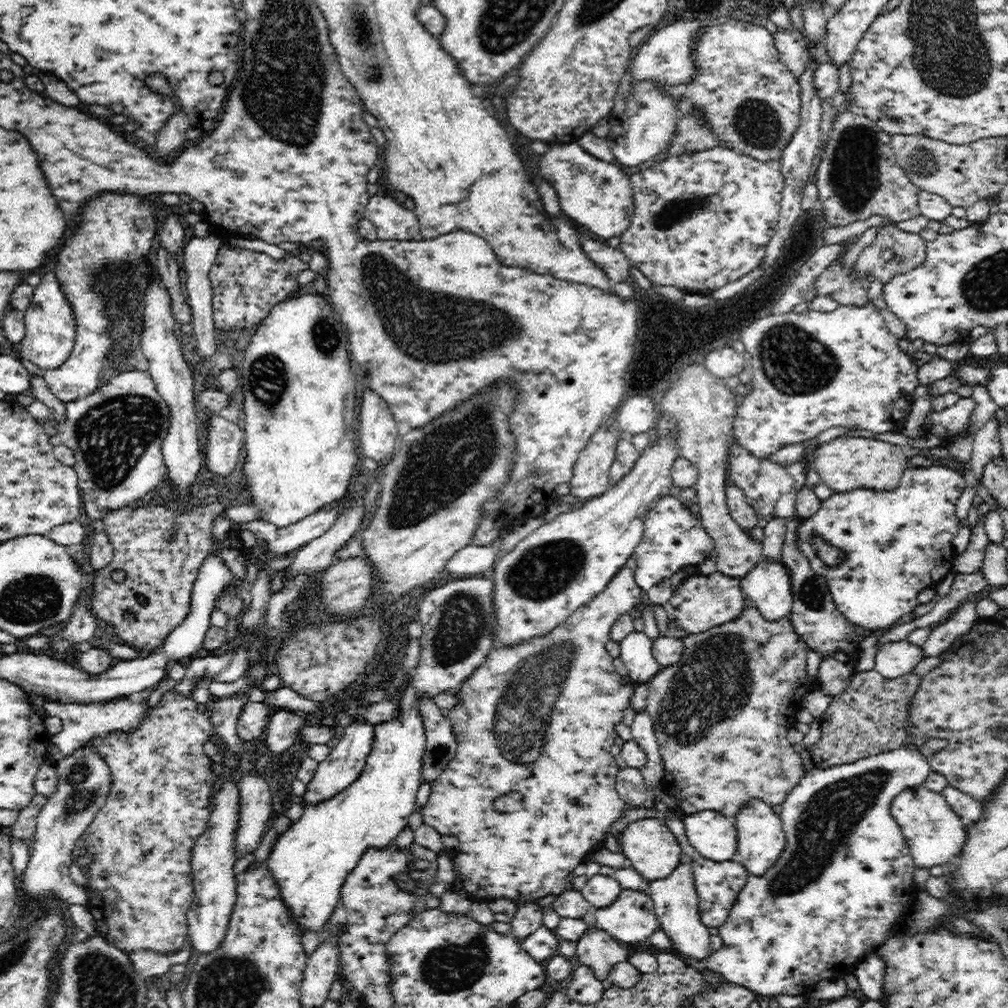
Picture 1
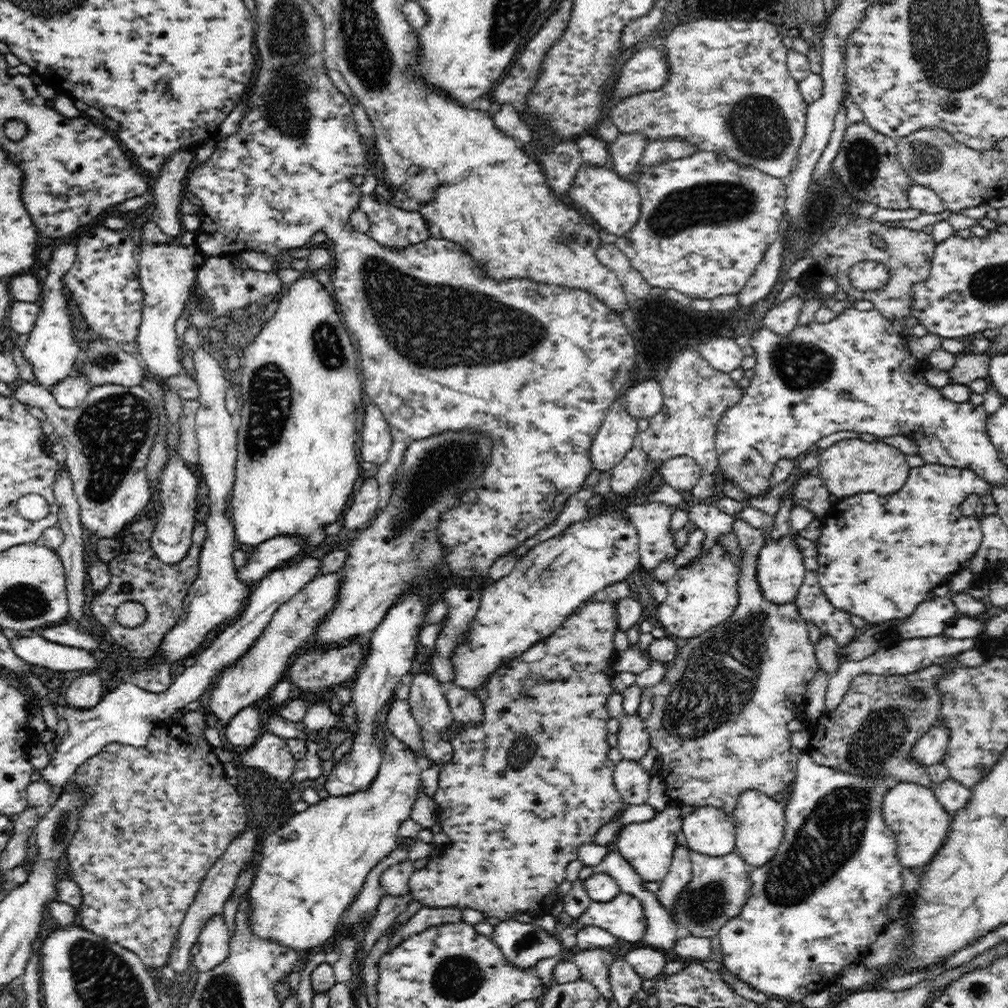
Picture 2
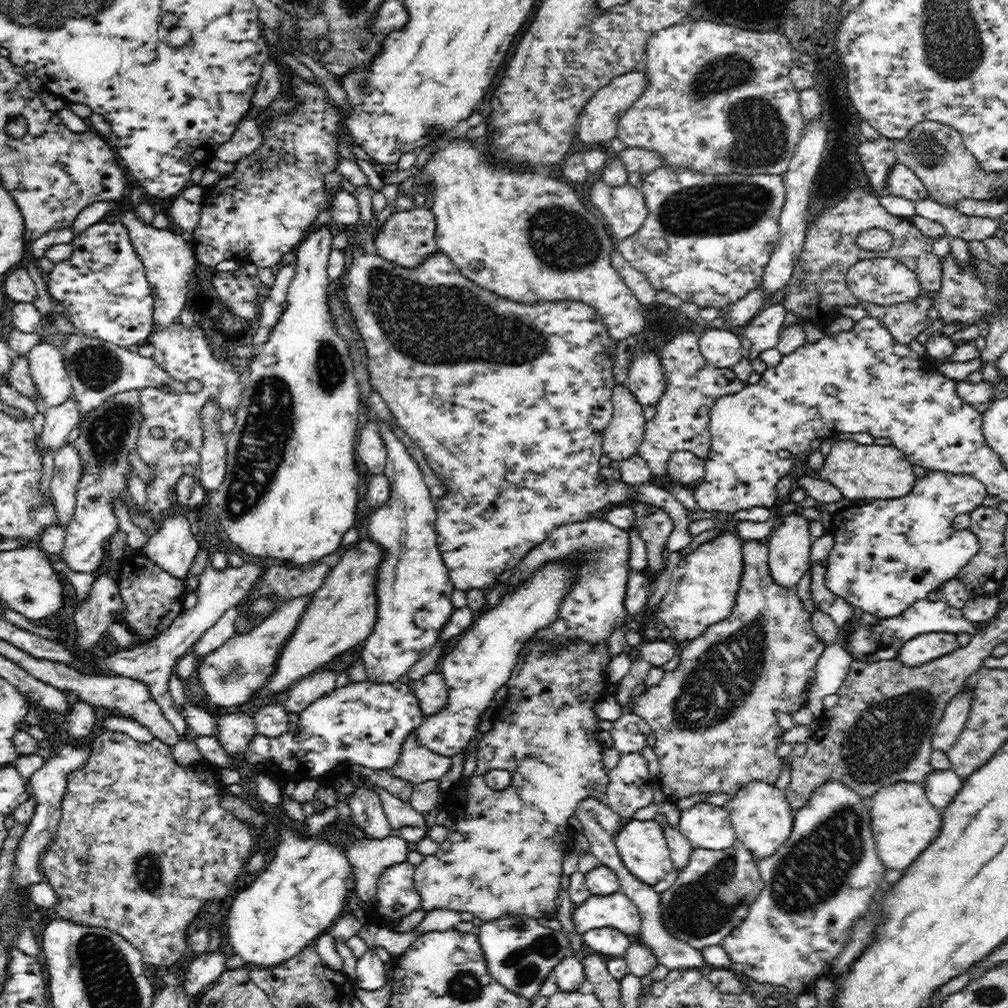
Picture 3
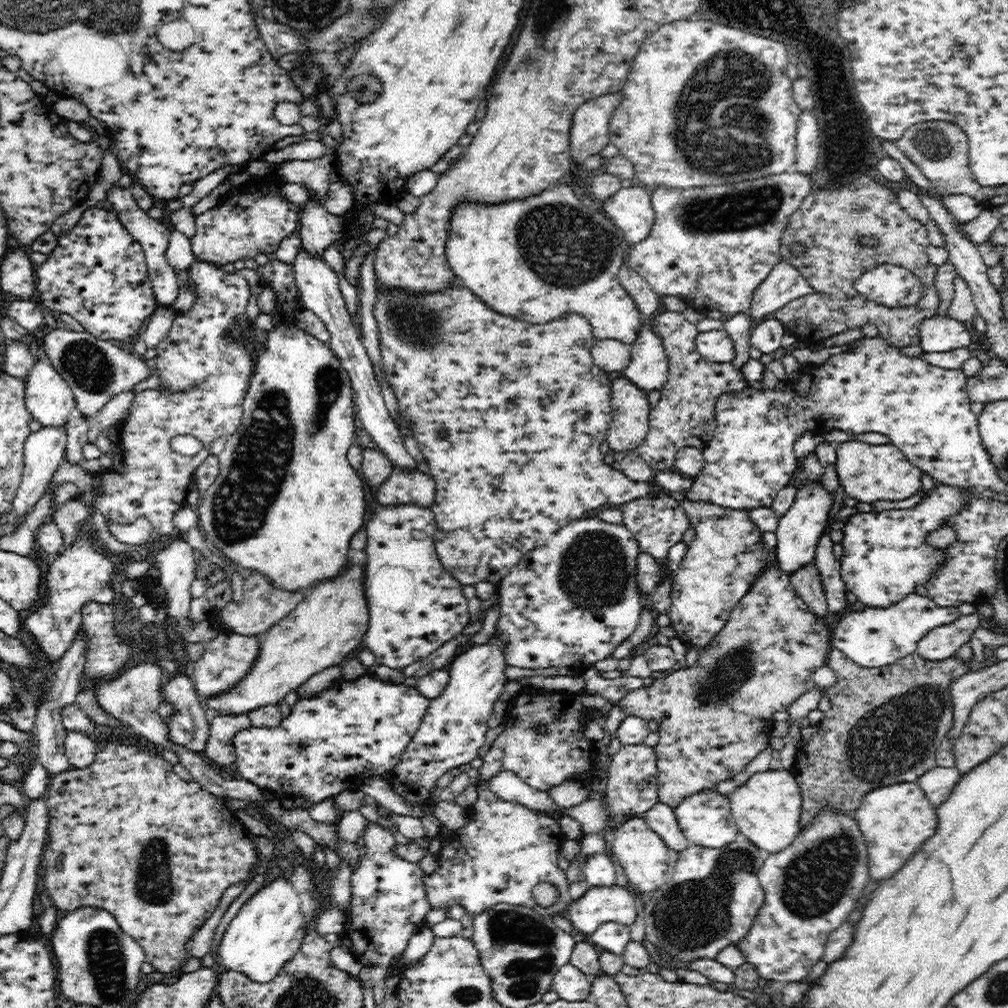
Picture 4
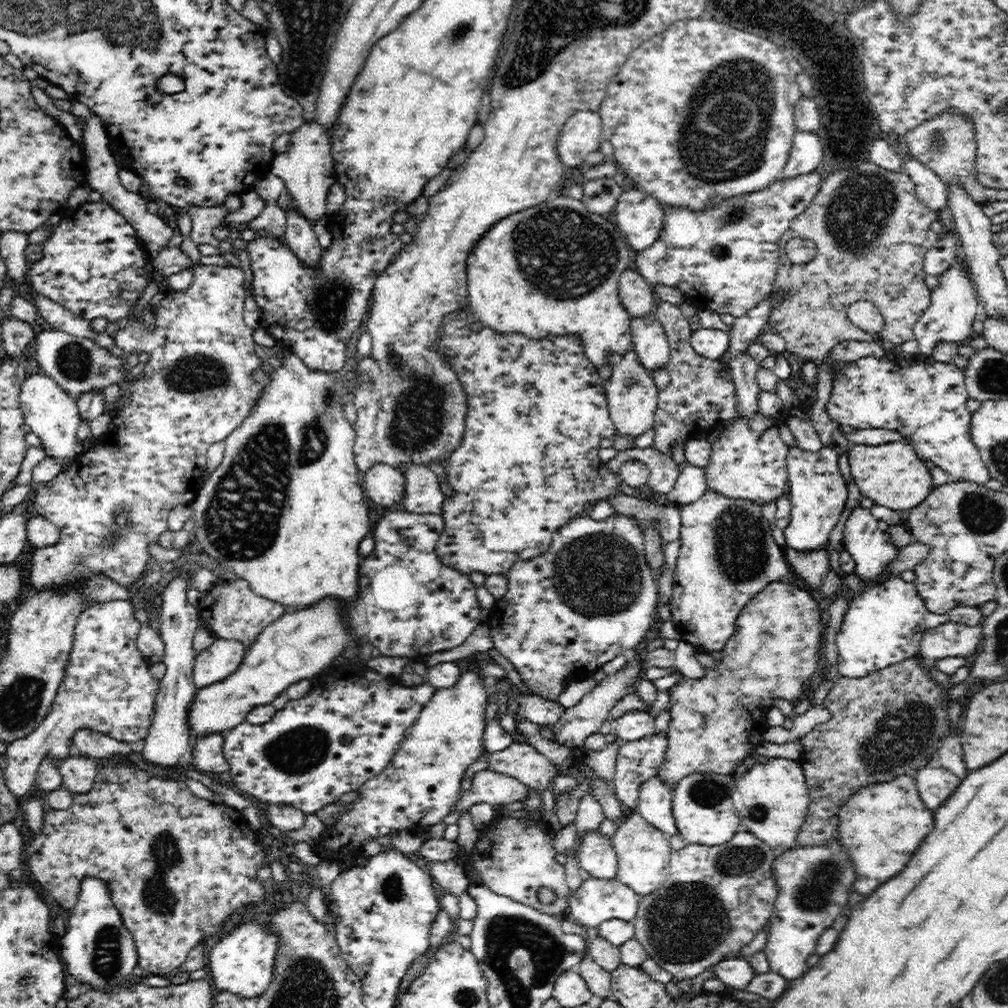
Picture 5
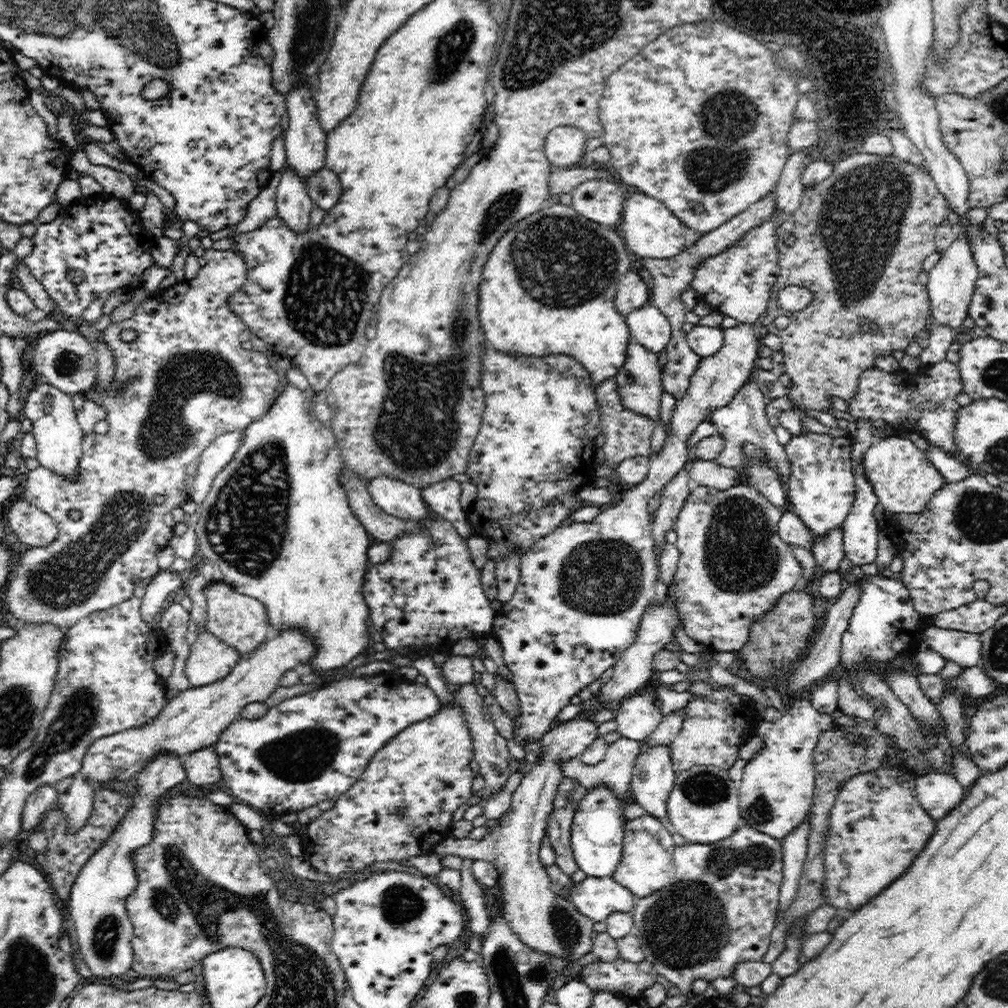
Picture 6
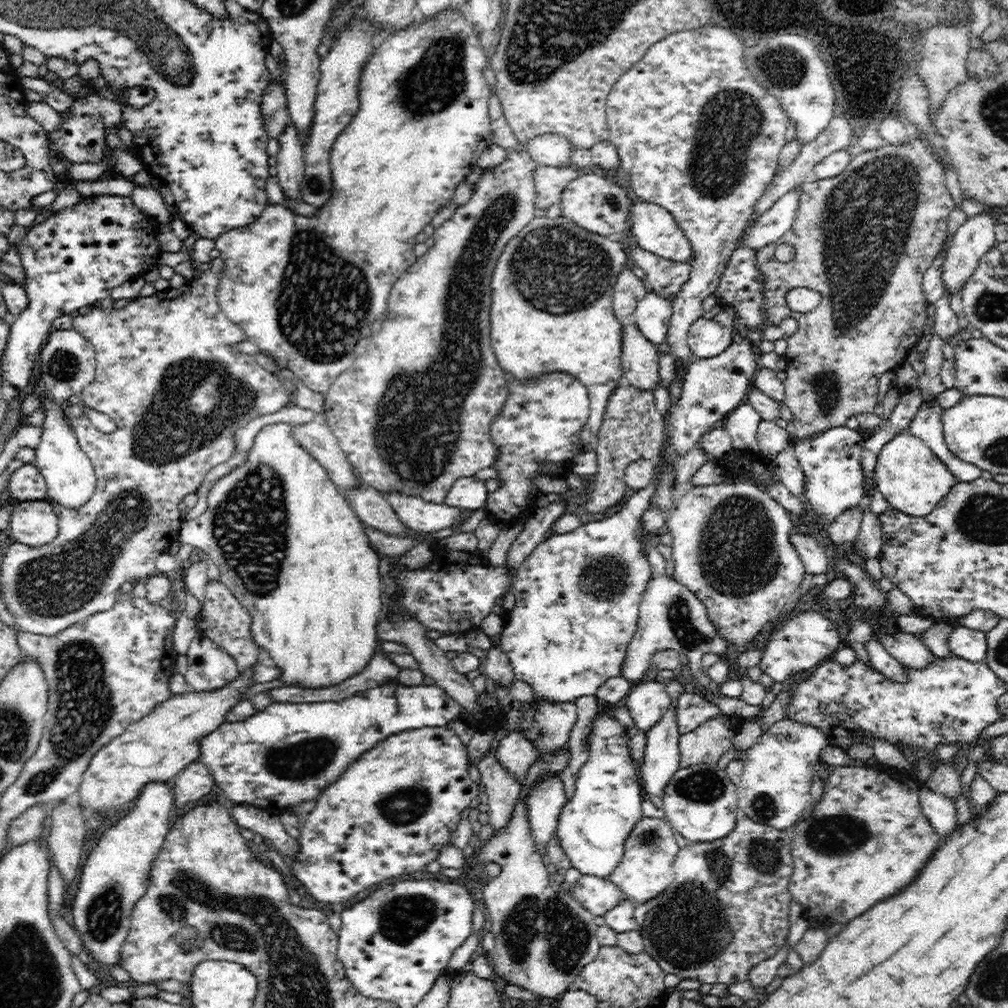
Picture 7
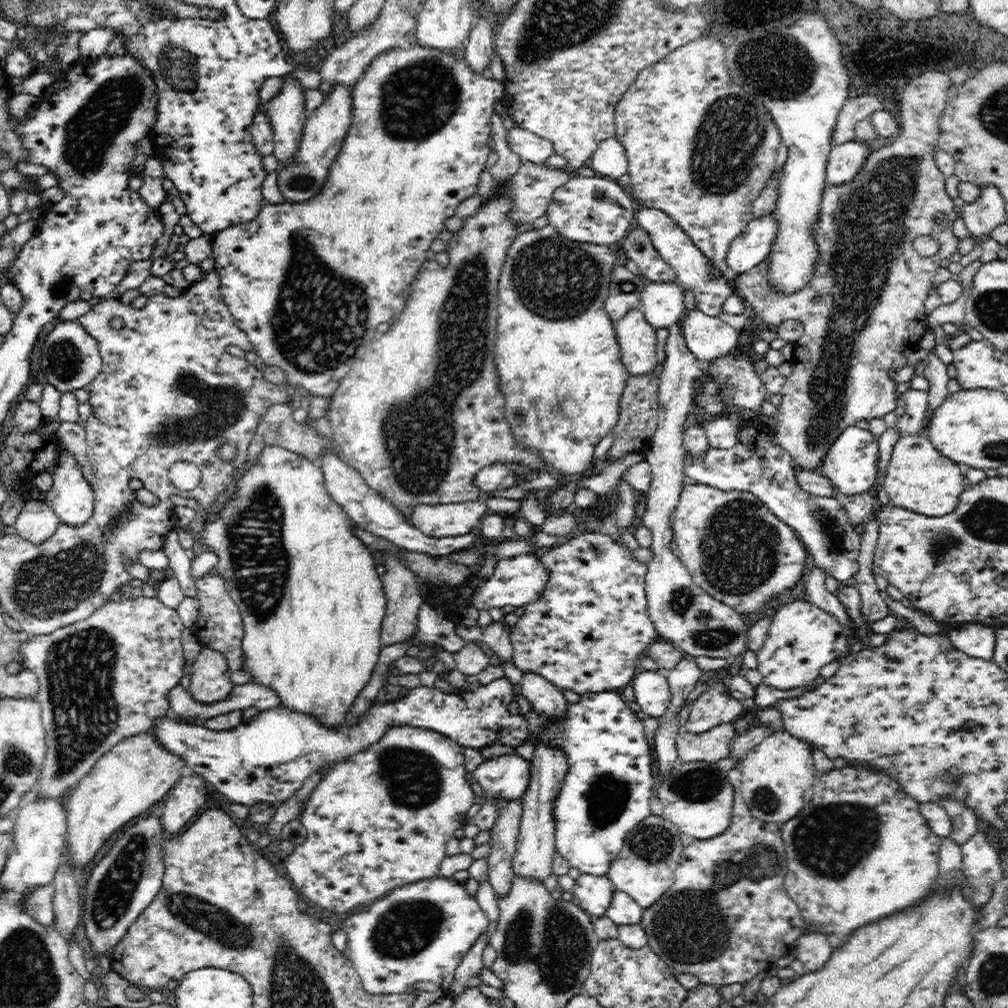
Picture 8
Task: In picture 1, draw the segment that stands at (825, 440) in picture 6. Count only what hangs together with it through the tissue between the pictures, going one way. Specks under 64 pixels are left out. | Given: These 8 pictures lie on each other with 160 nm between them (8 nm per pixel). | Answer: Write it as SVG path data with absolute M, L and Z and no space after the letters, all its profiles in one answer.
M768 557L754 565L754 568L740 579L740 587L756 609L768 621L777 621L790 615L793 606L793 587L790 573L785 564Z

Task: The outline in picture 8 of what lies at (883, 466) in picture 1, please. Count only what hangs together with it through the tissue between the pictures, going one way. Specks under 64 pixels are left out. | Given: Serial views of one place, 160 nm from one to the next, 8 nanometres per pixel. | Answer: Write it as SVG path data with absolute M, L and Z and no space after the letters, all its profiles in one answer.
M926 434L906 435L892 446L892 455L886 470L883 488L890 504L910 509L926 517L944 516L954 512L962 492L969 486L964 468L956 462L942 457Z

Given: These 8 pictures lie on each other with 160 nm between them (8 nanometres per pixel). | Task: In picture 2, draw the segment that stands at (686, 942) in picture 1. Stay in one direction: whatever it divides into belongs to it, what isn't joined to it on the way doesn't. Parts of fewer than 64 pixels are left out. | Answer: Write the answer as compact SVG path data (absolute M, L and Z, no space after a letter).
M678 844L676 845L676 848L674 849L674 852L673 852L672 862L671 862L668 874L666 875L666 878L664 878L664 880L662 880L662 882L660 882L660 887L659 887L658 891L656 892L656 897L658 897L658 900L660 900L660 903L662 903L662 905L664 905L664 907L666 907L666 910L668 911L668 913L670 913L670 917L672 917L672 919L674 919L674 922L675 922L675 918L673 918L673 914L675 911L675 904L676 904L679 892L682 892L682 889L690 882L690 879L691 879L690 851L691 850L689 849L689 847L684 847L684 846L678 845Z

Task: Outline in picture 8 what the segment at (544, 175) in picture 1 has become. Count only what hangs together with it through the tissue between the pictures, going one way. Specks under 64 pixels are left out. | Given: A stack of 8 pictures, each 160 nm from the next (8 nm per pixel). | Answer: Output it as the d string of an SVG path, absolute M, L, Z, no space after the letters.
M643 207L635 214L634 225L642 227L650 236L654 248L676 273L676 282L683 290L691 292L697 309L708 316L720 316L726 298L735 292L733 280L717 278L713 274L715 266L710 263L710 259L694 245L694 241L684 232L684 229L665 212L656 208Z

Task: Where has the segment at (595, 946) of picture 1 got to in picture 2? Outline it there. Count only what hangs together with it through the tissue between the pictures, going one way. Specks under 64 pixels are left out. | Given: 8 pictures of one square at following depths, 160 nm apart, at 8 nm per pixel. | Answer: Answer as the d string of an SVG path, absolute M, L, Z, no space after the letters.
M610 949L580 951L575 953L570 960L578 966L582 979L594 985L598 992L601 992L602 997L606 998L606 1001L613 1000L609 970L612 962L615 962L616 956Z

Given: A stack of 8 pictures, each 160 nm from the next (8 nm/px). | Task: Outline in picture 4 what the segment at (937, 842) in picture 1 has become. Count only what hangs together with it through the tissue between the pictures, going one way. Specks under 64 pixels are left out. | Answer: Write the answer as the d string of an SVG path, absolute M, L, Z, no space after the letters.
M917 781L891 784L867 792L860 806L852 813L866 843L870 858L868 870L872 880L892 878L936 832L938 822L935 806L925 797Z

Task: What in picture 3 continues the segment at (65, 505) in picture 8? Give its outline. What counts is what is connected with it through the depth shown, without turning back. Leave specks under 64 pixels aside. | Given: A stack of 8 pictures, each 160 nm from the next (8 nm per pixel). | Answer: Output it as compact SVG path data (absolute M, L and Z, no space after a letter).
M46 341L30 348L26 359L30 367L37 397L37 412L46 412L52 406L64 404L73 396L73 386L65 369L61 347Z

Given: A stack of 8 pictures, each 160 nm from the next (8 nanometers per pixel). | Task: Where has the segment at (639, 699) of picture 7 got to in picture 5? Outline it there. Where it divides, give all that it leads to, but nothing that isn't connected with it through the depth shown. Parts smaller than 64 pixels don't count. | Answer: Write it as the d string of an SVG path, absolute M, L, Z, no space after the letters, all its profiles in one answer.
M631 710L625 712L620 718L611 721L612 732L618 738L626 741L636 741L650 737L656 732L654 727L654 716L649 711Z

